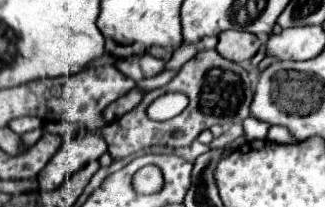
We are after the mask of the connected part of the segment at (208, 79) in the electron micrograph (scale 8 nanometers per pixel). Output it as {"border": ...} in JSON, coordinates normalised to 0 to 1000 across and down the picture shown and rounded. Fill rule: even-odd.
{"border":[[[615,242],[585,300],[572,300],[548,367],[535,386],[523,386],[511,415],[480,425],[468,444],[455,444],[443,464],[443,483],[394,551],[382,551],[375,570],[338,589],[332,609],[308,618],[314,667],[332,696],[332,734],[351,773],[388,763],[400,744],[418,744],[443,715],[462,705],[523,705],[523,715],[560,715],[560,705],[585,705],[609,647],[622,628],[640,628],[658,599],[677,609],[702,609],[702,599],[738,599],[763,570],[769,551],[769,502],[775,502],[775,406],[763,377],[763,348],[732,319],[714,290],[683,280],[665,242]],[[511,435],[542,435],[578,464],[585,502],[572,512],[572,531],[560,551],[548,551],[529,580],[511,589],[474,589],[449,560],[449,522],[498,454],[511,454]]]}

